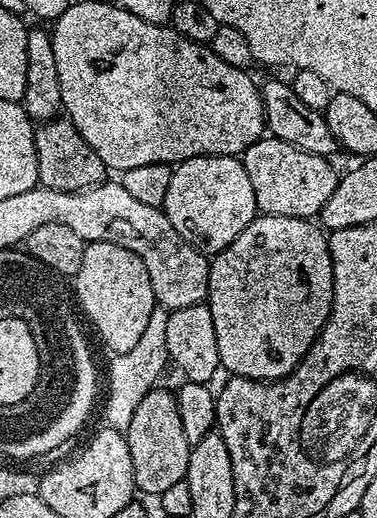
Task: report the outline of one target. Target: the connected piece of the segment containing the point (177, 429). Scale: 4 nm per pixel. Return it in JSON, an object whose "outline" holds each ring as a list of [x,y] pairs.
{"outline":[[[155,387],[147,395],[143,395],[143,403],[135,407],[135,415],[131,415],[131,423],[127,430],[129,450],[131,451],[131,467],[133,483],[138,490],[160,495],[179,483],[187,475],[189,450],[187,435],[183,435],[183,419],[179,419],[179,407],[176,396],[162,387]]]}

